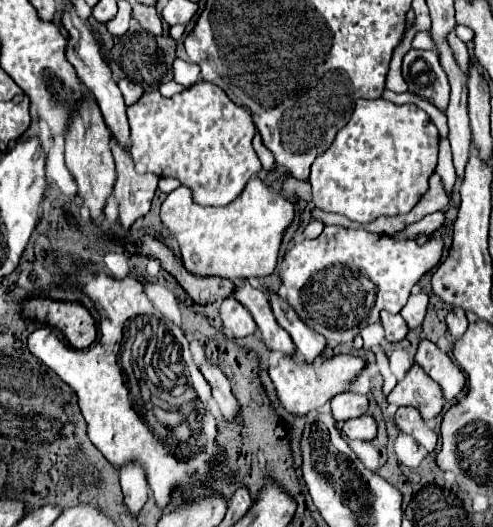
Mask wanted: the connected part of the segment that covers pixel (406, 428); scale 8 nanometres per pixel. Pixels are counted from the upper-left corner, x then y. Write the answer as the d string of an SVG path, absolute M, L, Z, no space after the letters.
M399 407L395 413L395 421L397 421L397 429L411 435L419 445L423 445L429 453L435 449L437 445L437 435L435 431L427 429L421 415L417 413L415 407Z

